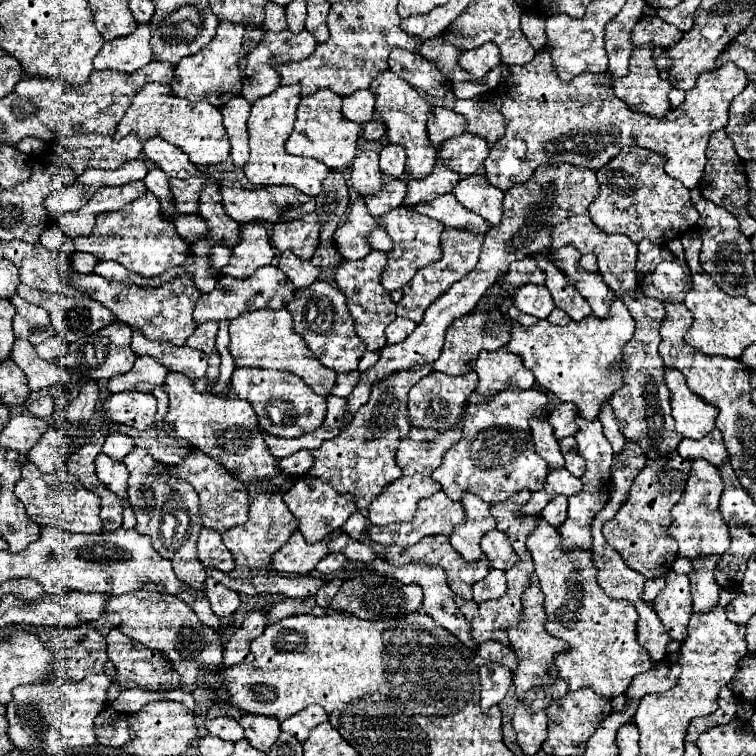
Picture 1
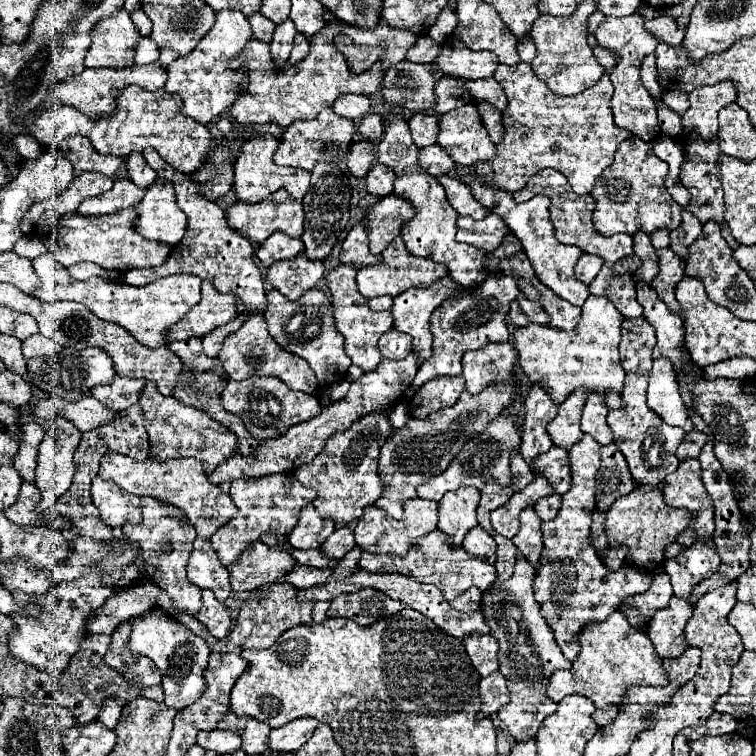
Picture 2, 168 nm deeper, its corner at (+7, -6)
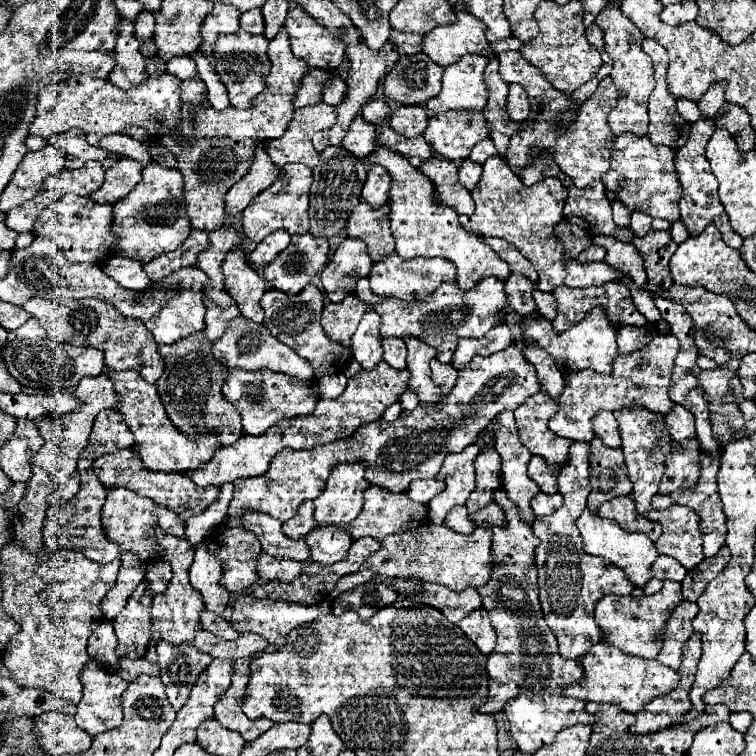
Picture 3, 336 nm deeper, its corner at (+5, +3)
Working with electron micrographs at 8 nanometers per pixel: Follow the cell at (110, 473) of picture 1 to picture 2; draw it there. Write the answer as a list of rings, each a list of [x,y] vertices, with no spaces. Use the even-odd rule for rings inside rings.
[[[96,476],[92,482],[92,502],[98,508],[100,520],[106,526],[114,528],[142,522],[140,498],[130,492],[124,492],[114,482],[106,482]]]

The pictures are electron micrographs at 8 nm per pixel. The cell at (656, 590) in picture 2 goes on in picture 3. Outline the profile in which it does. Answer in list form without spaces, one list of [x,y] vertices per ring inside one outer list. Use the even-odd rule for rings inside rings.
[[[666,579],[662,589],[654,595],[640,595],[640,597],[618,597],[618,595],[604,595],[596,605],[596,623],[602,629],[602,637],[616,645],[618,649],[624,649],[624,653],[640,655],[644,659],[652,659],[660,651],[658,633],[664,627],[668,619],[668,611],[672,611],[682,601],[680,595],[680,583]]]

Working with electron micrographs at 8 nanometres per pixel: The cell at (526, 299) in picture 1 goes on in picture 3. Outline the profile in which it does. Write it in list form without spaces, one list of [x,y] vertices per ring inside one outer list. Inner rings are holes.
[[[536,289],[534,295],[534,301],[536,301],[536,307],[538,307],[538,313],[542,317],[548,317],[548,319],[554,319],[556,317],[556,299],[552,293],[544,293],[540,289]]]

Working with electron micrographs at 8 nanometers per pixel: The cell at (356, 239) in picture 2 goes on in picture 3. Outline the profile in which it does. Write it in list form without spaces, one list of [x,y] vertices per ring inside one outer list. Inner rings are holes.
[[[354,237],[342,239],[336,253],[320,275],[324,293],[332,303],[340,303],[344,297],[354,293],[356,281],[368,277],[370,269],[372,259],[368,257],[364,241]]]

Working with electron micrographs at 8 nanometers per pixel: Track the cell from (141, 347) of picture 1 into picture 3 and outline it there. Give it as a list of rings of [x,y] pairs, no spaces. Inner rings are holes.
[[[32,297],[22,307],[40,321],[40,325],[48,333],[48,339],[58,343],[70,343],[76,347],[96,347],[104,351],[106,367],[112,371],[136,369],[148,383],[156,383],[164,371],[164,357],[158,355],[158,343],[148,333],[144,323],[136,319],[126,319],[106,301],[98,299],[46,301],[42,297]]]

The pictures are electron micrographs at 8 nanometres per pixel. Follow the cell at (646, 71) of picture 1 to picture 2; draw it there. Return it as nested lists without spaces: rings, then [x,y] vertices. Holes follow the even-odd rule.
[[[638,12],[632,16],[624,16],[624,18],[606,16],[602,20],[602,24],[598,26],[598,30],[594,32],[594,36],[598,40],[598,46],[608,48],[618,58],[616,68],[610,72],[610,80],[614,84],[614,96],[612,96],[614,124],[618,128],[632,132],[634,136],[642,138],[644,142],[652,142],[658,136],[660,128],[658,128],[658,118],[656,118],[656,104],[640,82],[640,62],[646,54],[656,50],[658,40],[650,32],[644,30],[644,20]]]

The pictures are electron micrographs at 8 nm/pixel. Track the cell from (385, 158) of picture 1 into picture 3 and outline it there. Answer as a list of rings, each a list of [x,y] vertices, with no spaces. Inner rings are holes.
[[[372,165],[362,189],[364,201],[376,209],[388,201],[388,189],[390,189],[388,169],[384,169],[382,165]]]

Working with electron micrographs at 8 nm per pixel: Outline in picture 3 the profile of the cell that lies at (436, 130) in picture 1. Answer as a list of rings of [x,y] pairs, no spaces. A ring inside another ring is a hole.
[[[404,105],[390,115],[390,127],[404,137],[420,137],[428,127],[428,113],[420,105]]]

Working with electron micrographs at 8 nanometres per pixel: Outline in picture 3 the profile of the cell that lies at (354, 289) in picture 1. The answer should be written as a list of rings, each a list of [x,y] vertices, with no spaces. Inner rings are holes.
[[[376,311],[364,313],[356,333],[350,339],[352,357],[364,367],[374,369],[378,361],[382,361],[382,345],[380,345],[380,315]]]

